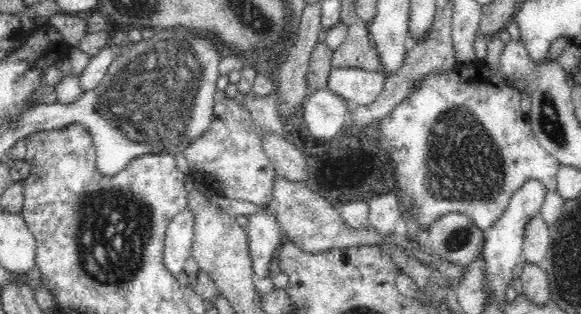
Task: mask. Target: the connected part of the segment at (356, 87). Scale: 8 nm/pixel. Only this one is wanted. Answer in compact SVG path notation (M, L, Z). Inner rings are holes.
M334 67L330 71L327 87L336 95L344 97L353 105L371 105L384 89L386 75L358 69L357 67Z

